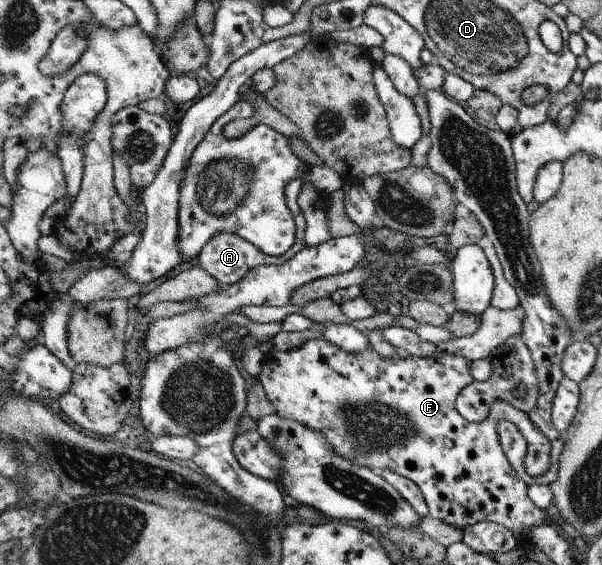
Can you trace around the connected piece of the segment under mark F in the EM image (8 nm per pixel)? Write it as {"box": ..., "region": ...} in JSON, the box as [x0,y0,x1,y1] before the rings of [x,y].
{"box":[257,339,552,549],"region":[[[310,339],[310,341],[306,341],[306,343],[303,343],[300,347],[295,347],[290,351],[271,350],[265,355],[265,365],[262,366],[262,371],[257,378],[268,394],[269,400],[273,402],[276,414],[284,417],[284,419],[290,419],[290,421],[298,421],[298,423],[309,426],[309,428],[314,429],[314,431],[320,431],[320,433],[328,439],[330,445],[334,446],[334,451],[336,451],[340,457],[350,459],[350,461],[353,461],[354,465],[358,467],[366,467],[366,469],[371,469],[374,472],[389,469],[392,473],[401,474],[402,477],[407,477],[417,482],[417,485],[421,487],[421,491],[425,496],[426,505],[429,505],[430,517],[440,519],[440,521],[444,521],[446,525],[454,525],[454,527],[458,527],[458,529],[463,532],[464,529],[472,528],[473,525],[481,521],[499,523],[502,527],[506,527],[510,533],[514,533],[514,537],[516,537],[515,549],[521,549],[526,547],[528,543],[524,538],[524,533],[530,531],[530,529],[534,529],[534,527],[536,527],[536,529],[544,529],[549,522],[549,518],[546,516],[546,511],[542,510],[529,496],[529,487],[526,485],[526,482],[522,481],[521,477],[518,477],[516,470],[510,465],[508,455],[501,446],[500,434],[497,432],[498,422],[500,420],[511,421],[518,427],[518,431],[521,431],[522,435],[524,435],[526,446],[528,447],[528,453],[526,453],[526,457],[524,457],[524,467],[526,467],[528,475],[532,477],[542,476],[548,471],[550,467],[552,442],[542,433],[541,429],[538,429],[537,425],[534,425],[529,414],[524,413],[524,411],[518,409],[517,406],[510,405],[508,401],[500,401],[500,399],[492,401],[486,419],[480,421],[480,423],[470,422],[467,418],[462,417],[462,414],[458,413],[456,401],[460,393],[474,381],[474,377],[470,375],[470,363],[472,363],[472,360],[466,359],[466,357],[450,355],[450,353],[443,352],[425,358],[410,356],[408,359],[399,356],[396,358],[384,357],[372,349],[372,347],[370,347],[368,351],[362,351],[362,353],[346,353],[342,347],[329,345],[323,341],[314,343],[312,339]]]}

